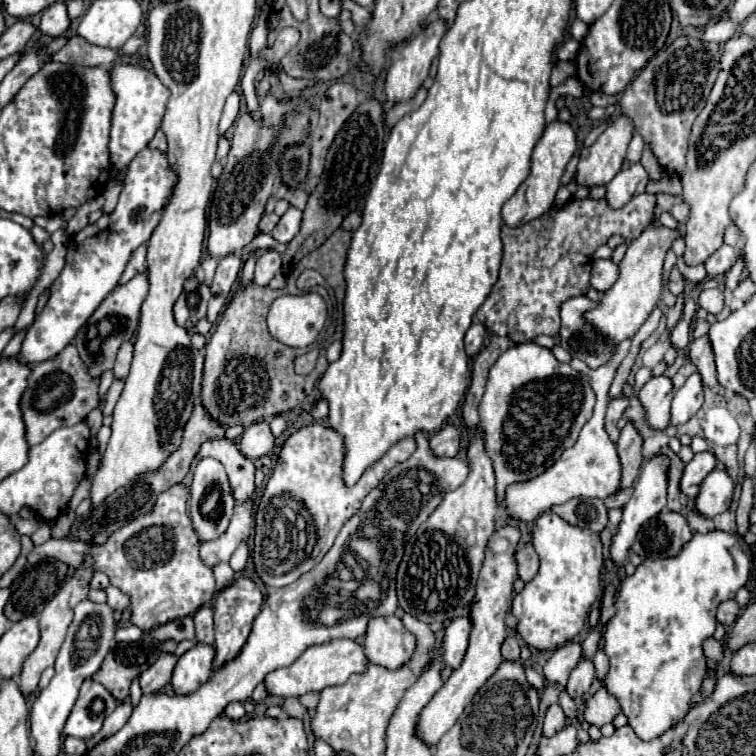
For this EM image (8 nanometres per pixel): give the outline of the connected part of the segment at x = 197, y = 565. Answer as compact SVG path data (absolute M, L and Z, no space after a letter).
M172 485L166 489L152 513L136 517L110 535L104 545L68 543L68 539L48 539L28 553L28 563L36 565L42 559L60 559L72 567L82 567L84 557L90 555L94 571L108 575L110 583L130 595L132 623L150 631L168 621L192 615L202 605L210 603L216 591L212 569L206 567L198 555L200 541L192 529L188 513L184 513L184 487Z

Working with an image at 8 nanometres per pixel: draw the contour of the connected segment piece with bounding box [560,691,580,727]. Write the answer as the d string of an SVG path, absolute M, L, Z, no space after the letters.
M560 693L560 707L564 709L564 713L566 713L566 719L570 721L570 723L574 723L576 727L580 727L580 721L578 721L578 707L576 707L576 703L570 699L570 695L568 693Z

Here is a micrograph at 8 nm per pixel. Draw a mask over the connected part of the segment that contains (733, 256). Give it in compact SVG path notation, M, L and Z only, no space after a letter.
M722 245L712 257L708 257L708 261L704 263L706 265L706 271L712 279L724 275L730 271L730 267L736 263L738 259L738 249L730 247L730 245Z

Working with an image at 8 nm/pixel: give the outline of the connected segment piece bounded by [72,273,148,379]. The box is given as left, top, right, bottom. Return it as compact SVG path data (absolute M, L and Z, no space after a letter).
M146 273L136 275L132 281L128 281L122 287L116 287L102 303L100 307L90 315L86 325L76 333L72 339L72 345L78 349L80 359L84 361L84 367L92 379L102 377L106 371L114 367L116 353L124 341L134 341L134 333L138 329L138 317L140 317L140 305L144 301L144 295L148 293L148 277Z

